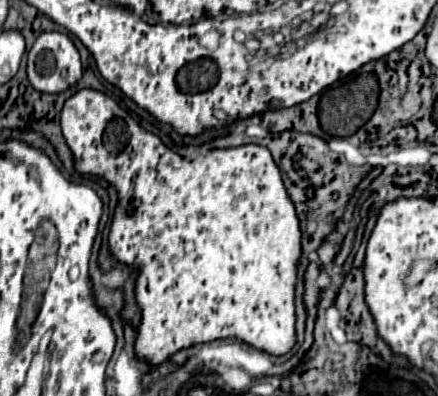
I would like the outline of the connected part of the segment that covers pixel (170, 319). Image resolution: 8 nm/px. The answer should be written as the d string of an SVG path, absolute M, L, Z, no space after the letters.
M81 90L65 102L63 112L61 112L61 130L63 130L67 146L71 148L75 170L79 174L101 176L117 190L119 202L117 202L117 208L113 214L111 230L107 236L107 246L109 246L111 256L119 264L125 264L125 266L135 268L139 272L137 280L135 280L135 304L141 314L141 322L137 326L137 338L135 338L135 358L137 360L147 362L149 366L161 366L179 350L185 350L185 348L191 348L191 346L203 344L203 342L225 340L225 338L237 338L257 350L271 354L271 356L283 356L293 350L295 340L297 340L297 334L295 334L295 320L297 320L297 316L295 316L295 282L297 282L299 258L303 252L301 228L299 228L299 218L297 218L295 206L283 186L281 172L279 172L277 164L273 162L271 152L265 146L245 144L245 146L237 146L237 148L211 150L209 154L205 154L205 158L197 158L193 162L181 164L181 158L175 156L173 152L169 152L169 148L165 148L155 134L145 132L125 110L121 110L121 106L113 98L109 98L97 90Z

